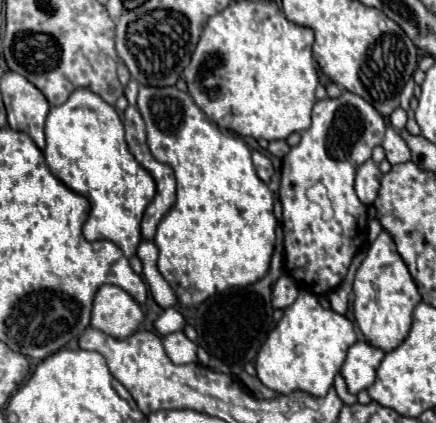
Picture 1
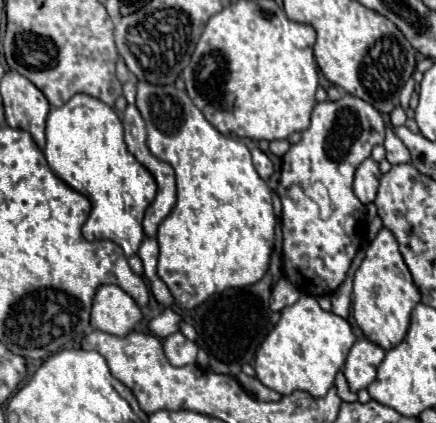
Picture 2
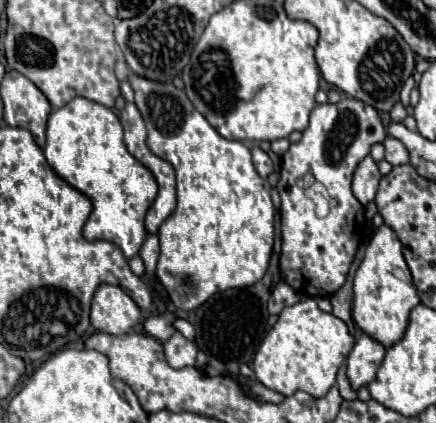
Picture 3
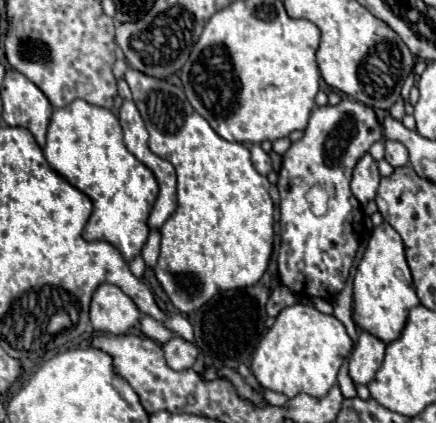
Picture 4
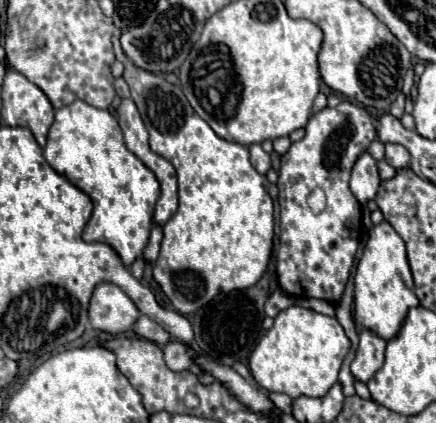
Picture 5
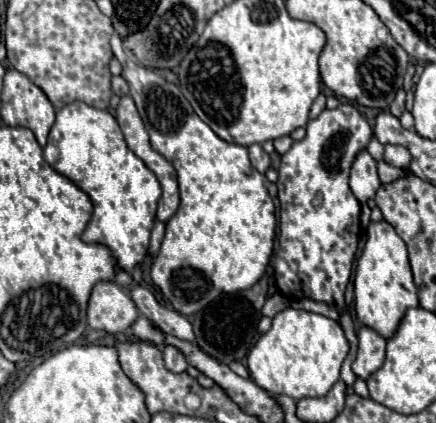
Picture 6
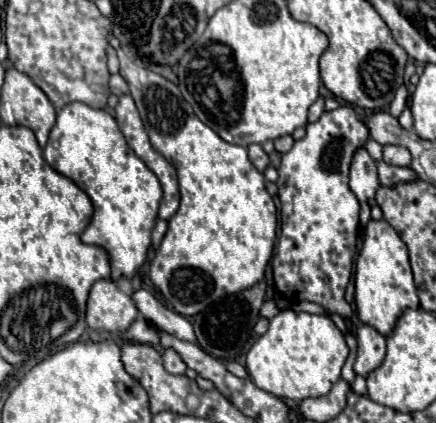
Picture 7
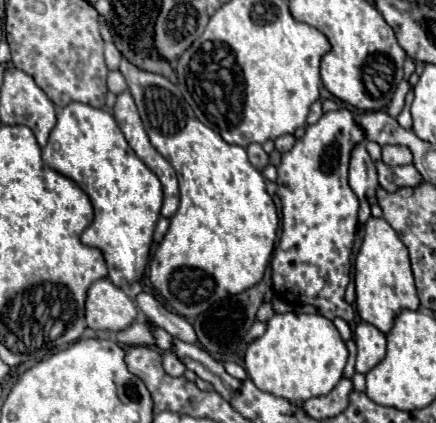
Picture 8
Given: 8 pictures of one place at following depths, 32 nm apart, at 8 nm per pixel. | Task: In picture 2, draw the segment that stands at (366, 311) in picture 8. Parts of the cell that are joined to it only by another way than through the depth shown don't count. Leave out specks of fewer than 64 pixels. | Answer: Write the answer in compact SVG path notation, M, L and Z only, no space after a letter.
M382 228L374 242L368 246L366 258L354 276L354 320L370 342L378 344L384 350L390 350L400 344L400 340L404 340L410 326L410 314L418 302L420 292L412 282L408 266L404 264L404 258L398 250L398 242L390 230Z

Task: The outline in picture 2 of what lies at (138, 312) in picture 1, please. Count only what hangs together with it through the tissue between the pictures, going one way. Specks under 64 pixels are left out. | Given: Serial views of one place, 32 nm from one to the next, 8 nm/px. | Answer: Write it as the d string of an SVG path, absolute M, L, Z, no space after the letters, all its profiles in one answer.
M100 286L94 296L90 324L114 336L128 336L142 320L140 306L118 286Z

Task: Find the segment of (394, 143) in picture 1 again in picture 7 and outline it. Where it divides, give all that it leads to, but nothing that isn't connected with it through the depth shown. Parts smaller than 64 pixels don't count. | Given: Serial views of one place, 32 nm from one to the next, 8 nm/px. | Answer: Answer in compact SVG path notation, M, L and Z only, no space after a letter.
M384 146L384 162L392 166L410 166L412 156L404 146Z

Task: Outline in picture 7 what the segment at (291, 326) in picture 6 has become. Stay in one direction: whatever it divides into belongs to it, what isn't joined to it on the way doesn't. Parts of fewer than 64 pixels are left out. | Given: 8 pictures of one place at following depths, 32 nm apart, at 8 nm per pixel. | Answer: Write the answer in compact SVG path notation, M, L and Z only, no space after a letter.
M282 310L270 320L270 328L246 354L246 370L252 382L278 396L300 402L310 396L324 396L340 380L340 370L348 356L344 334L338 326L320 314Z

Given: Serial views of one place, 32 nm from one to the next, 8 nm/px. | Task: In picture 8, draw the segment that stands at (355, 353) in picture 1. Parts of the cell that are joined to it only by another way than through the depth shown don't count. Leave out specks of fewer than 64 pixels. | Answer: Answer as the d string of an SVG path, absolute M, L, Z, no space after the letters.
M360 322L354 328L354 340L358 346L358 356L356 356L356 372L366 374L370 372L376 364L380 364L380 360L386 354L386 336L374 328L372 324Z

